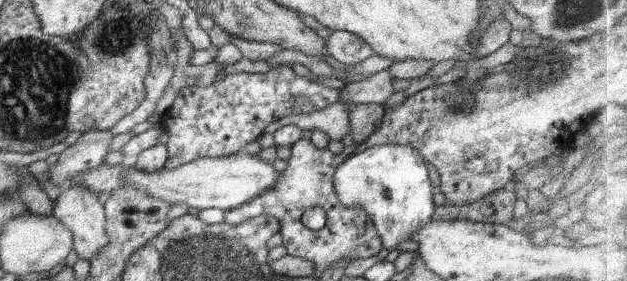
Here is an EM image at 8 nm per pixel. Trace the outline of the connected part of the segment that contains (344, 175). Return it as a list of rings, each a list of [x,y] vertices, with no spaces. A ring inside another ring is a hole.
[[[385,144],[375,145],[361,153],[349,155],[335,170],[333,185],[339,197],[339,203],[351,209],[361,208],[376,228],[383,247],[394,250],[399,243],[409,239],[413,232],[432,220],[431,217],[437,207],[433,202],[432,176],[433,172],[417,151],[405,145]]]

